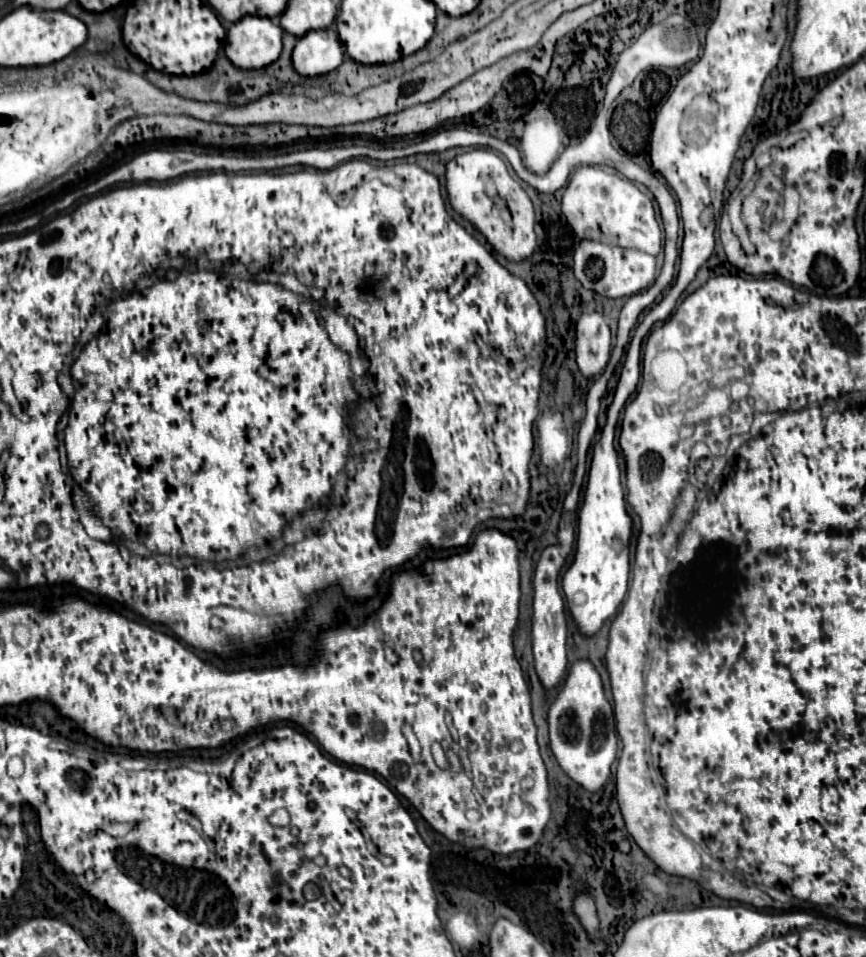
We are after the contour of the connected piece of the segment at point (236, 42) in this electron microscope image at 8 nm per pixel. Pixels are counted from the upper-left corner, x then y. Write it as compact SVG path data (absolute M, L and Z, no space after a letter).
M247 15L227 33L225 53L239 69L259 69L277 61L283 29L267 17Z

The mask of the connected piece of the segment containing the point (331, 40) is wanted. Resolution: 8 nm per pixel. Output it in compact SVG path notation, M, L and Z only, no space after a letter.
M337 29L309 31L297 39L293 49L293 67L301 75L325 75L343 63L345 45L337 35Z

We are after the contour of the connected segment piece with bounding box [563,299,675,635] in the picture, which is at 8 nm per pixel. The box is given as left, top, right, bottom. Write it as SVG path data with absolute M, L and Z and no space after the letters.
M661 299L639 323L635 329L635 335L629 343L625 367L617 383L617 391L613 397L613 403L607 411L607 425L603 427L599 443L593 447L593 459L591 469L587 477L587 489L585 499L579 509L579 537L577 537L577 551L575 561L567 569L563 577L563 591L571 609L571 615L585 635L593 635L601 629L601 625L617 611L621 605L625 593L627 593L627 579L629 579L629 541L633 535L633 519L627 513L625 505L625 493L621 487L621 469L619 469L619 457L615 451L615 434L617 421L621 415L623 405L631 397L631 393L637 389L639 377L641 377L641 341L651 331L651 327L657 321L667 319L675 309L675 299Z

